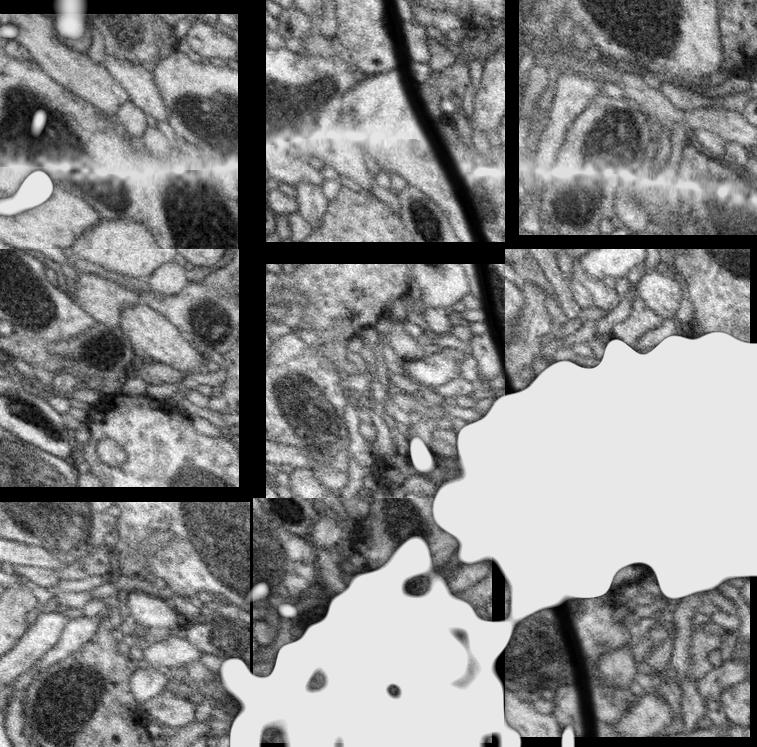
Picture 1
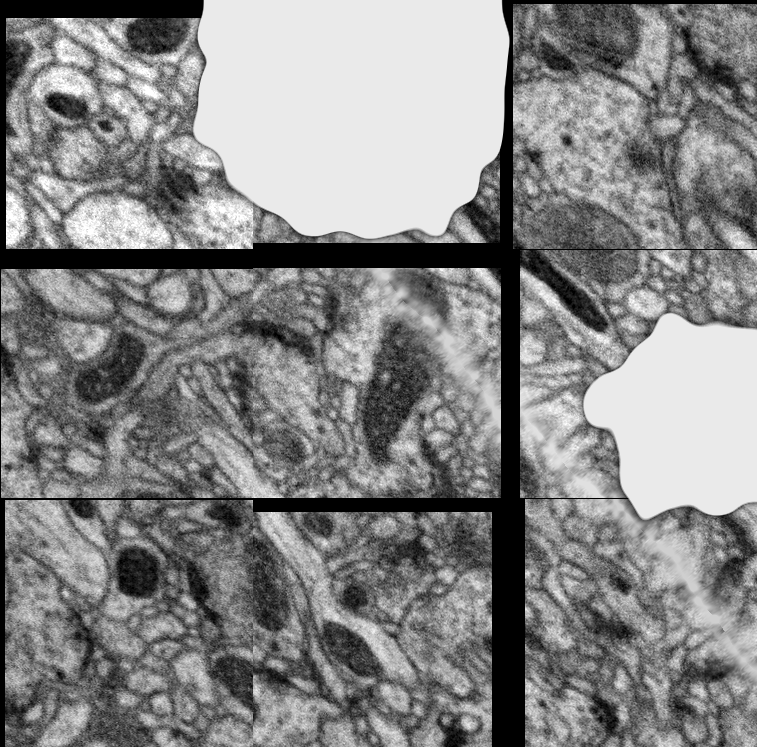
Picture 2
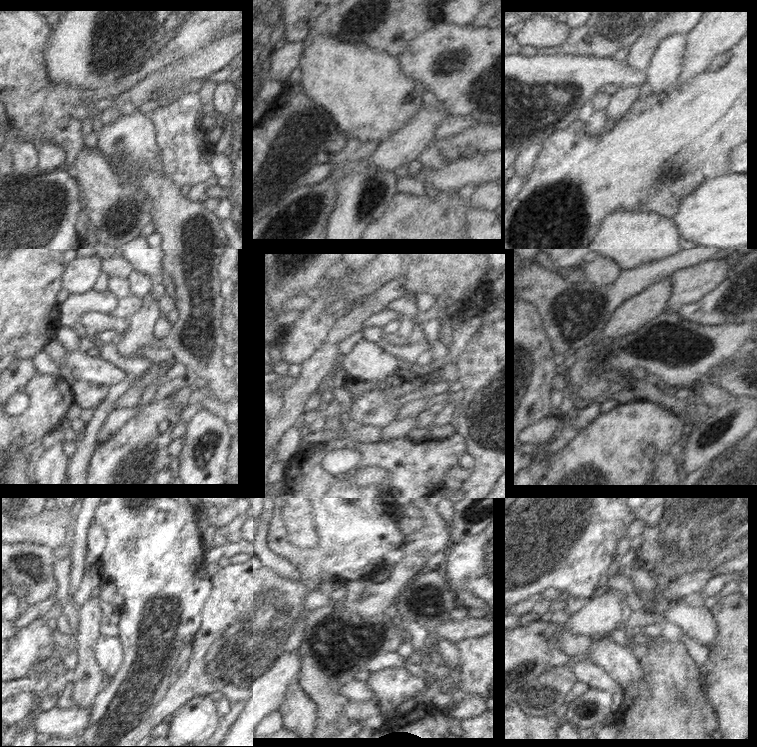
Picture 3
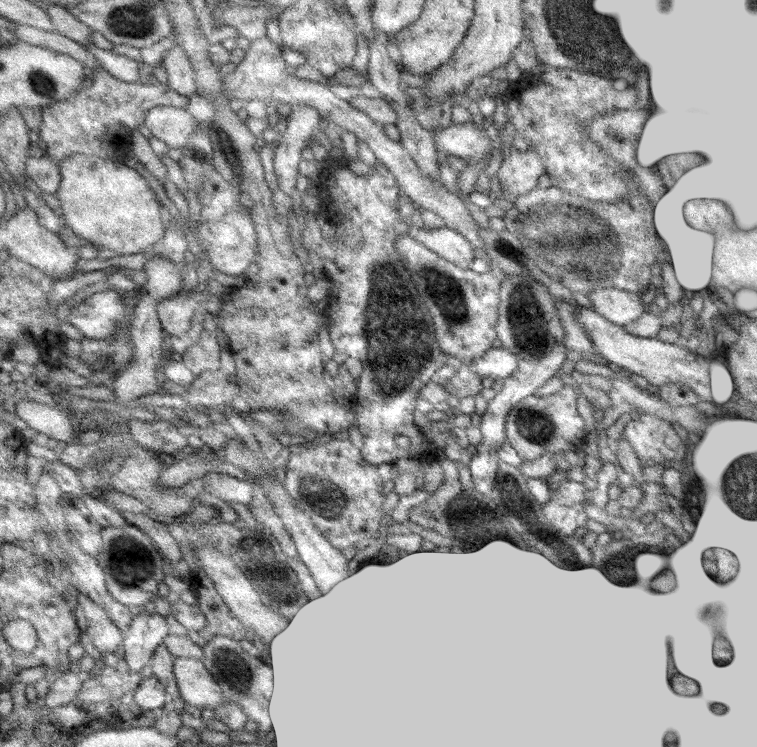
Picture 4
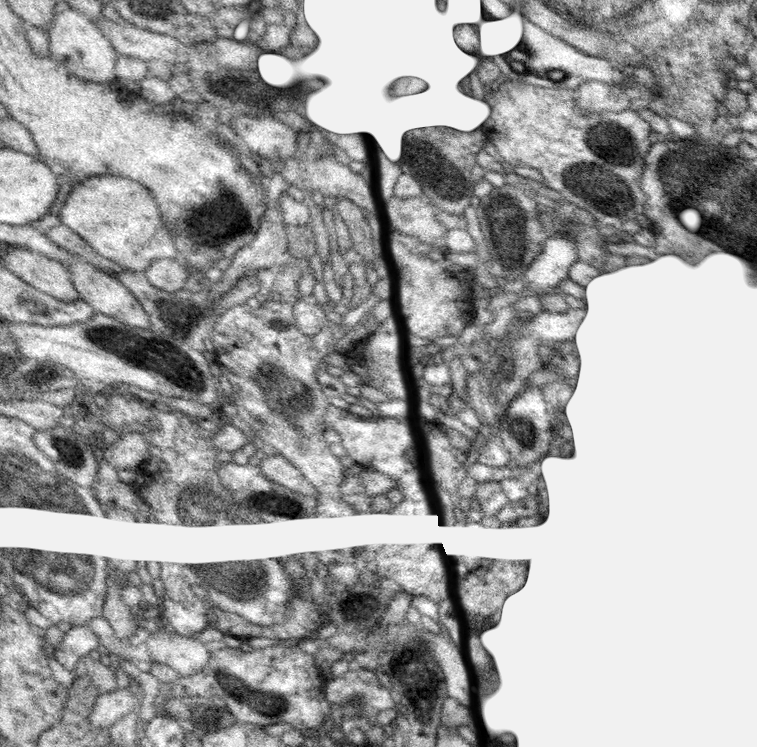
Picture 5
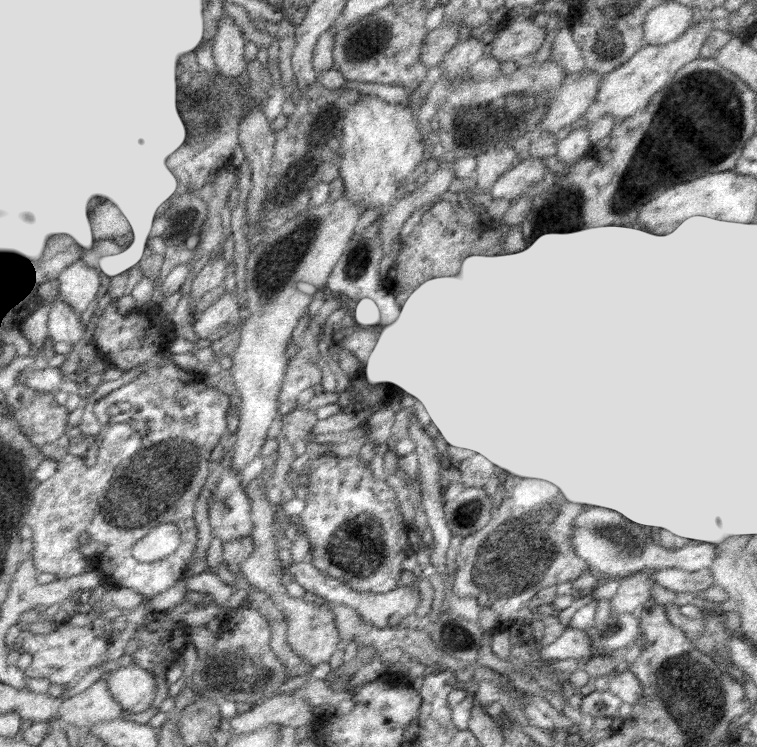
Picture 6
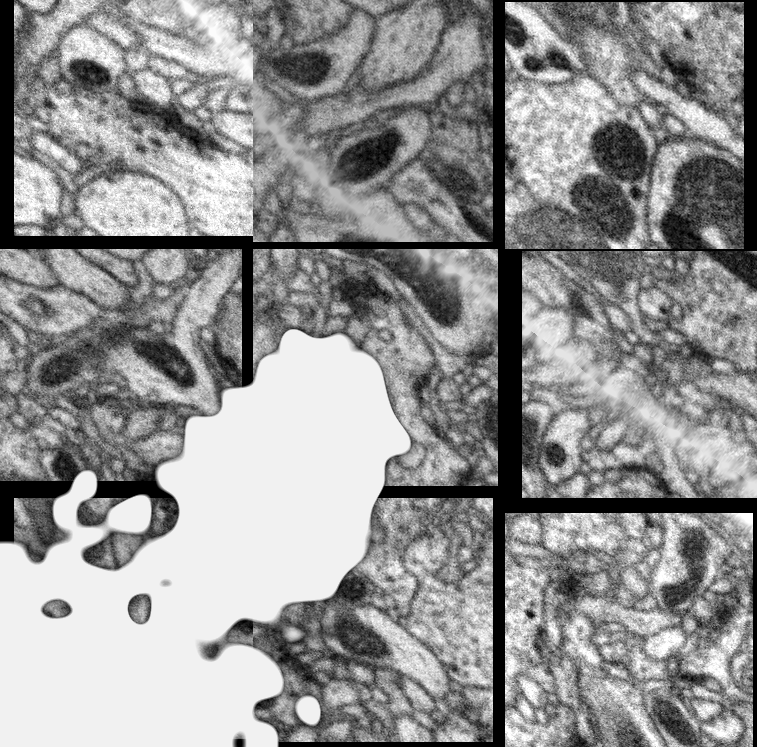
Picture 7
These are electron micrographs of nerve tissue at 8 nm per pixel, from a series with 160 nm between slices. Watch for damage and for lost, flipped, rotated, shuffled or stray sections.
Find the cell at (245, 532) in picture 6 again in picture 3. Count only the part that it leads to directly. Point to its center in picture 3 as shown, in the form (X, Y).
(201, 466)

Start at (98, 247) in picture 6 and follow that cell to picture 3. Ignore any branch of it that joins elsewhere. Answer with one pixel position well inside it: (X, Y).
(144, 249)

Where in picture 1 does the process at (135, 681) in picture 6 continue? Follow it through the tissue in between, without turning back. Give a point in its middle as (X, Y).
(616, 667)

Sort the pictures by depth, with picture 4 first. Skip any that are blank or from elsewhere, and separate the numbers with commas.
4, 2, 7, 5, 3, 1, 6

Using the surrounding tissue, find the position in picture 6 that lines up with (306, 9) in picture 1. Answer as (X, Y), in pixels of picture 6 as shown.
(467, 20)

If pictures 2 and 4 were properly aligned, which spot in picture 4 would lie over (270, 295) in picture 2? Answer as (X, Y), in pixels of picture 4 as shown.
(270, 272)

